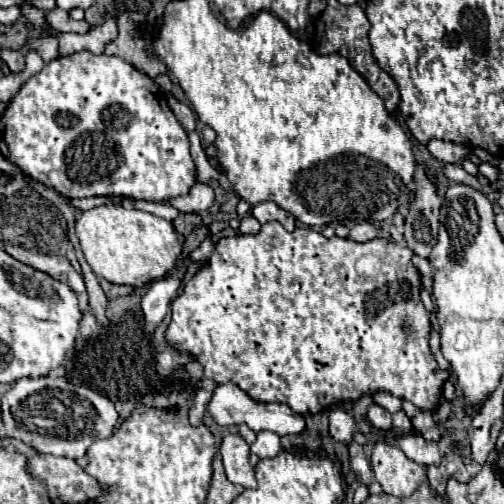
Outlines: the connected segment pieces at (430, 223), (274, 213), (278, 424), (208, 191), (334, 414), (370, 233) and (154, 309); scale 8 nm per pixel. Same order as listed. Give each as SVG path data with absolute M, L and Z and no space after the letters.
M416 164L414 184L414 200L410 202L410 212L404 222L404 240L414 254L428 258L438 236L442 198L438 196L438 182L426 174L422 164Z
M260 202L258 206L252 208L252 216L260 222L260 224L266 224L266 222L280 222L288 232L292 232L296 228L296 220L292 214L288 214L286 210L278 208L274 202Z
M232 382L220 384L220 386L214 390L214 396L212 396L212 402L208 404L208 410L210 410L210 414L214 416L214 420L216 420L220 426L248 424L248 428L254 430L254 432L270 430L270 432L276 432L278 436L300 434L300 432L304 430L304 426L306 426L302 414L292 412L286 404L266 404L266 402L258 402L258 400L250 398L246 392L242 392L242 390L240 390L236 384L232 384Z
M194 184L186 196L178 196L168 200L166 204L174 206L180 212L202 212L208 210L214 202L214 190L208 184Z
M332 410L330 412L330 434L334 440L348 444L352 440L352 434L354 434L352 414L348 414L344 410Z
M360 222L350 230L350 238L354 242L368 242L372 238L378 238L378 228L370 222Z
M166 276L162 280L154 280L146 296L142 298L142 312L146 322L160 324L170 310L170 302L176 298L182 280L176 276Z

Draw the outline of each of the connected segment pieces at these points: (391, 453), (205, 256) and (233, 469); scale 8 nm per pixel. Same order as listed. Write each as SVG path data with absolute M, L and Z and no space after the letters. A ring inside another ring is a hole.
M384 440L374 444L370 466L382 490L396 498L412 496L424 480L422 468L408 460L402 450L398 450L398 446L392 446Z
M207 238L202 242L202 244L197 249L195 249L191 253L190 258L195 262L206 262L209 259L212 252L214 251L214 248L215 243L209 238Z
M228 434L222 440L220 454L226 468L226 476L232 484L244 486L244 488L256 488L254 468L248 462L248 444L238 434Z

